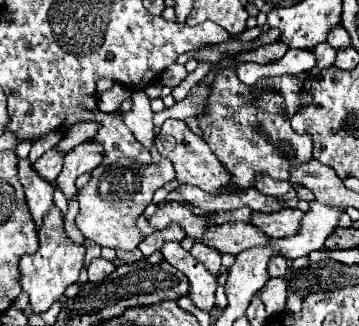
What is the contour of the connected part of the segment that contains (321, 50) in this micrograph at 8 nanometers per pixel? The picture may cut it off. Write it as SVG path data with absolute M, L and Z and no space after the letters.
M321 42L313 48L313 54L317 58L317 66L319 68L327 68L327 66L333 66L335 62L335 50L327 44L327 42Z

